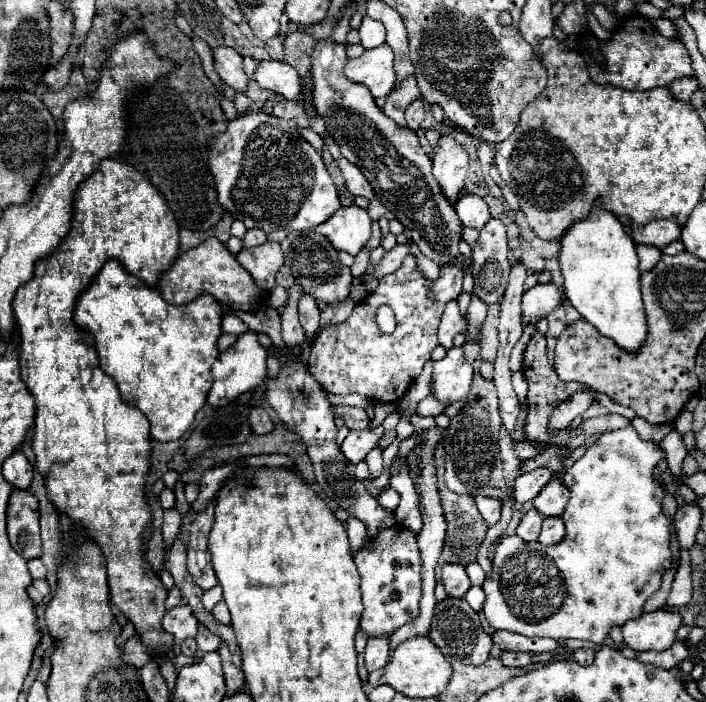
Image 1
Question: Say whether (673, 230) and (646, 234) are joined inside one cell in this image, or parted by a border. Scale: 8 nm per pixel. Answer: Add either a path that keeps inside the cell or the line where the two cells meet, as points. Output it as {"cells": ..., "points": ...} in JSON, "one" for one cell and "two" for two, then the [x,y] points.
{"cells":"one","points":[[661,240]]}

